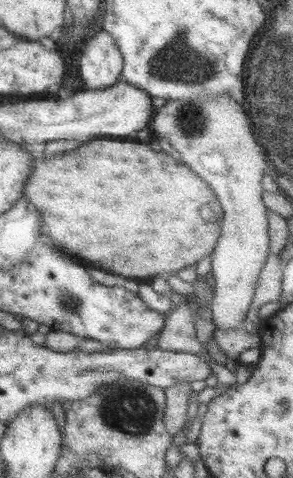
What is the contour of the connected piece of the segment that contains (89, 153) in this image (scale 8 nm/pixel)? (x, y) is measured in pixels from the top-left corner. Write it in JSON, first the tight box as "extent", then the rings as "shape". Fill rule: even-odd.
{"extent":[26,139,226,278],"shape":[[[96,139],[84,143],[79,150],[66,153],[62,158],[44,158],[36,162],[36,172],[30,178],[30,184],[26,187],[26,198],[30,198],[42,212],[44,212],[44,220],[46,220],[46,234],[50,234],[56,242],[60,242],[68,252],[78,254],[84,260],[90,262],[98,262],[94,266],[98,268],[106,268],[110,272],[116,272],[127,276],[128,278],[157,278],[158,276],[176,275],[180,270],[198,264],[200,260],[212,257],[220,244],[224,232],[224,221],[226,218],[226,209],[218,196],[214,187],[202,178],[192,168],[188,168],[186,164],[182,164],[180,160],[176,160],[172,156],[167,147],[157,149],[142,144],[142,142],[134,142],[134,139]]]}

